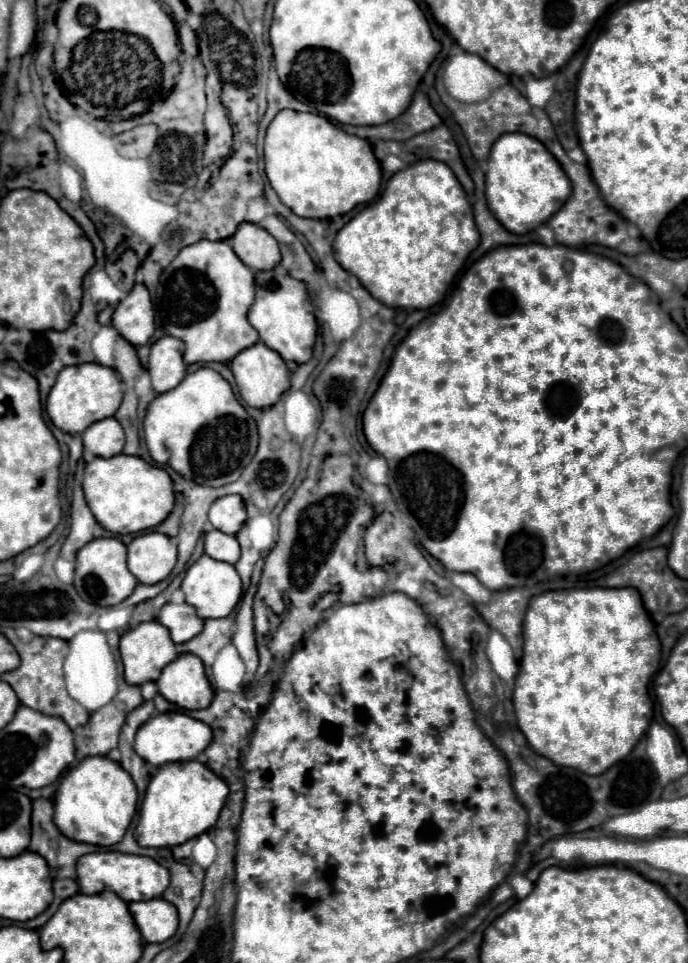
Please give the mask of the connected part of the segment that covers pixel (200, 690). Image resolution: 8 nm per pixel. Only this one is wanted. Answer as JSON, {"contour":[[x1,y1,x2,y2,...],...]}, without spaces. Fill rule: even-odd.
{"contour":[[181,654,167,664,157,680,159,694,179,708,207,708,213,700,213,688,205,676,203,662,193,654]]}

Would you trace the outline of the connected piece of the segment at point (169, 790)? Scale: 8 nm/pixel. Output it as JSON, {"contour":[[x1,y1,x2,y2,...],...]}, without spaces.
{"contour":[[199,760,163,764,147,786,139,812,139,824,135,828,137,842,141,846,165,848,183,844,207,832,211,826,215,826,227,794,227,784]]}

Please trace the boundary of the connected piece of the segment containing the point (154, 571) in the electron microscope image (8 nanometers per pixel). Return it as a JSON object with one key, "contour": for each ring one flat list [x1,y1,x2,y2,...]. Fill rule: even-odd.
{"contour":[[147,532,133,538,127,550,127,566,141,584,165,580,177,562,177,544,159,532]]}

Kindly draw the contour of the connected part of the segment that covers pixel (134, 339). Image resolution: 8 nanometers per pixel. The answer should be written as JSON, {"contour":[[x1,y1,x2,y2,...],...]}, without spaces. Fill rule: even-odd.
{"contour":[[135,284,129,296,117,306,113,326,133,344,147,344,155,330,155,310,145,284]]}

